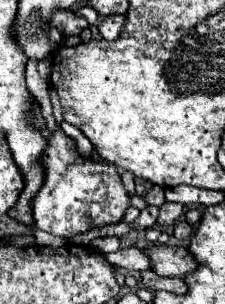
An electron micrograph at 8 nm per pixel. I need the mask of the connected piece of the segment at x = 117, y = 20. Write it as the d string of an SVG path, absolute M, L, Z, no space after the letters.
M106 16L100 24L100 34L106 40L116 40L126 24L126 16Z

